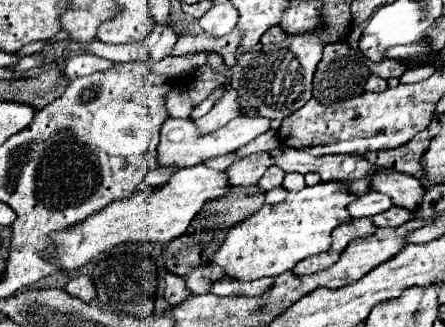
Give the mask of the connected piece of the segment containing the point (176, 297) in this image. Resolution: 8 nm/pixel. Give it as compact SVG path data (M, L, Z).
M167 273L165 275L165 283L167 283L165 301L169 301L171 305L179 305L179 303L183 303L191 295L191 291L187 289L183 277L177 277L173 273Z

